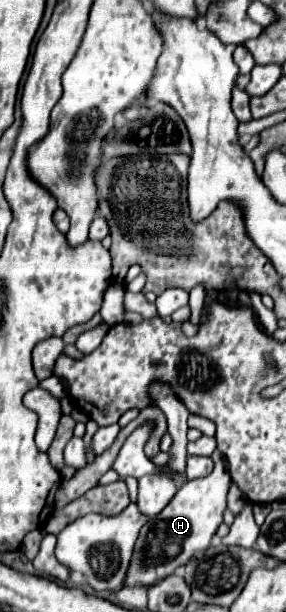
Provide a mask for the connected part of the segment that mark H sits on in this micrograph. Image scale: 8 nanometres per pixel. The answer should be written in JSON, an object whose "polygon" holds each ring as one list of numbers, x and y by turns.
{"polygon":[[216,449,212,453,214,471,208,477,188,481,178,489,174,499,158,513,158,517,150,519,142,529,134,545,134,555,124,579,126,587,142,585,152,587,158,581,166,579,176,571,176,567,186,565,198,551,208,549,210,539,214,537,218,525,222,523,222,513,226,509,226,493,230,485,230,475,224,463,222,453]]}

